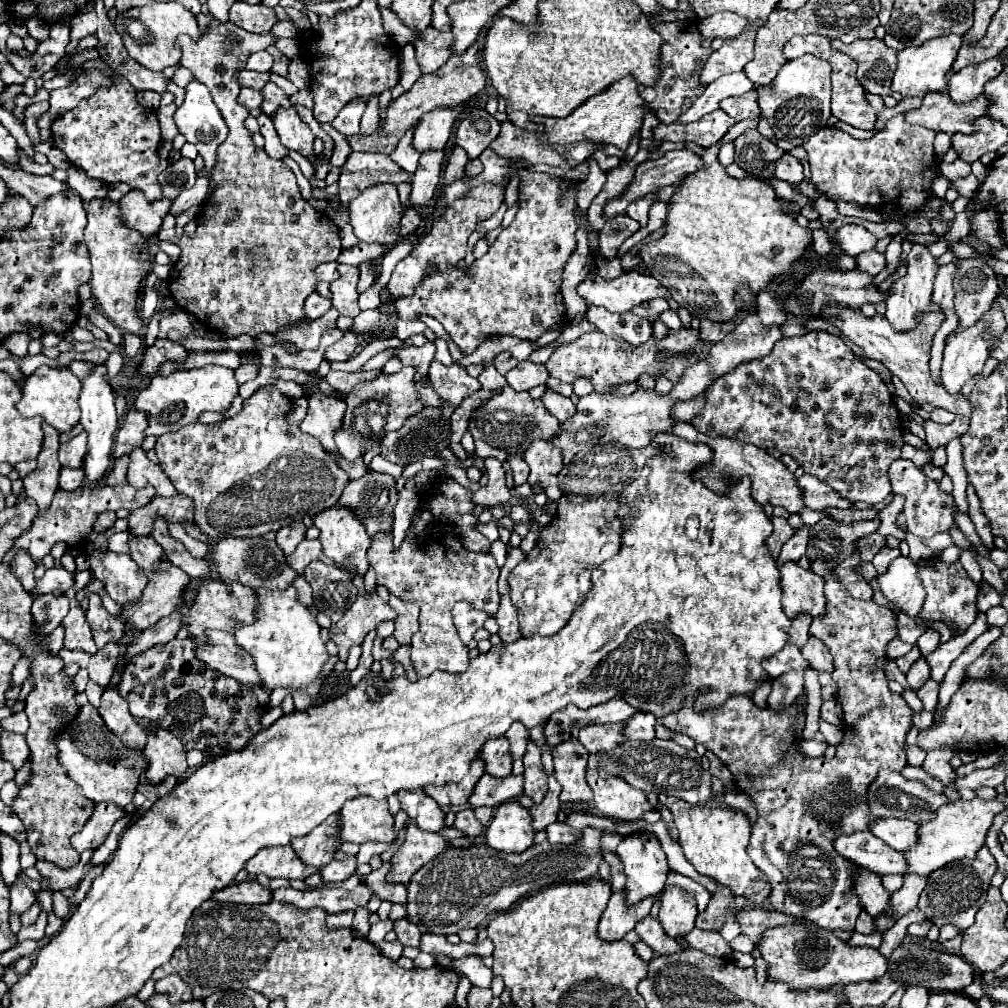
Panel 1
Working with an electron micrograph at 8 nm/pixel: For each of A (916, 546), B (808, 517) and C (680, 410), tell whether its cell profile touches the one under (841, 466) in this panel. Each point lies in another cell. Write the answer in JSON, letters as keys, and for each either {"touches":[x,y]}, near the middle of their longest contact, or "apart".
{"A":"apart","B":"apart","C":{"touches":[701,409]}}

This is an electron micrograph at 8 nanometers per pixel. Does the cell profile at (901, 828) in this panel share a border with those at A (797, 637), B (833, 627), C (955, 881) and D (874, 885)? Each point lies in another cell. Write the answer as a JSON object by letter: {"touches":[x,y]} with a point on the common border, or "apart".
{"A":"apart","B":{"touches":[872,821]},"C":"apart","D":"apart"}

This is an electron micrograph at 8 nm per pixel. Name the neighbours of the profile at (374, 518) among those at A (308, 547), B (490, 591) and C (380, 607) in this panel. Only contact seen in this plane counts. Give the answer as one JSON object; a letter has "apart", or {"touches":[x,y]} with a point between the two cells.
{"A":"apart","B":{"touches":[379,532]},"C":"apart"}

